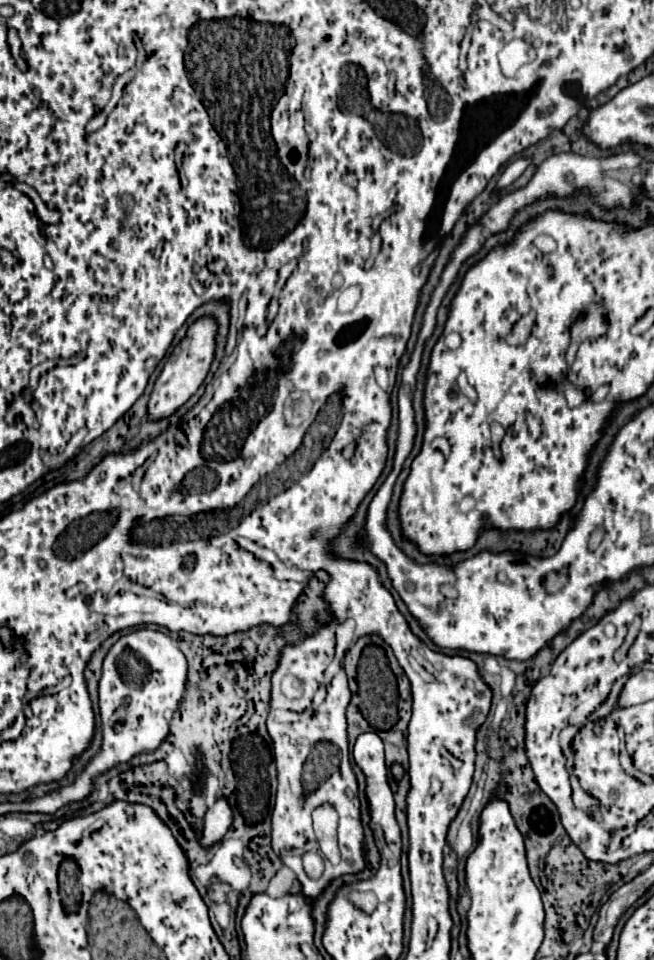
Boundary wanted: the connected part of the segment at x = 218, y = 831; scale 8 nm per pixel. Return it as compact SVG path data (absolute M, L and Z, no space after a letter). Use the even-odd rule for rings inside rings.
M219 797L205 813L205 829L203 829L203 837L201 837L201 845L203 847L211 847L217 841L223 839L223 835L227 833L227 829L233 823L233 811L227 803L225 797Z

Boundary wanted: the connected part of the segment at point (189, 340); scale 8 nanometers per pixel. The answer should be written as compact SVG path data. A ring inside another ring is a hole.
M199 317L187 329L187 335L181 339L181 343L175 345L175 349L171 351L169 359L163 365L161 375L155 381L155 387L149 399L149 417L153 421L173 415L205 381L215 357L215 337L217 337L217 321L213 317Z

